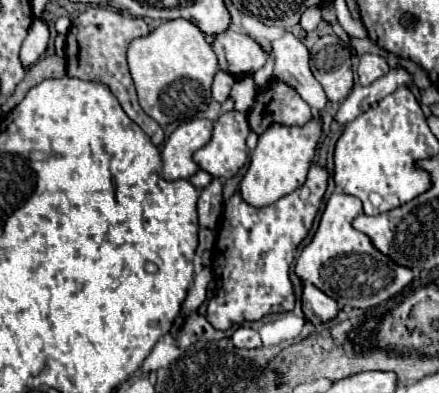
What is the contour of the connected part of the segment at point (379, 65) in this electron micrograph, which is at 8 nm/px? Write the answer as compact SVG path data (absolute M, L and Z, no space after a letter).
M363 54L359 60L359 66L357 66L361 86L373 84L377 78L385 76L387 72L389 72L389 66L387 66L385 58L375 56L375 54Z

